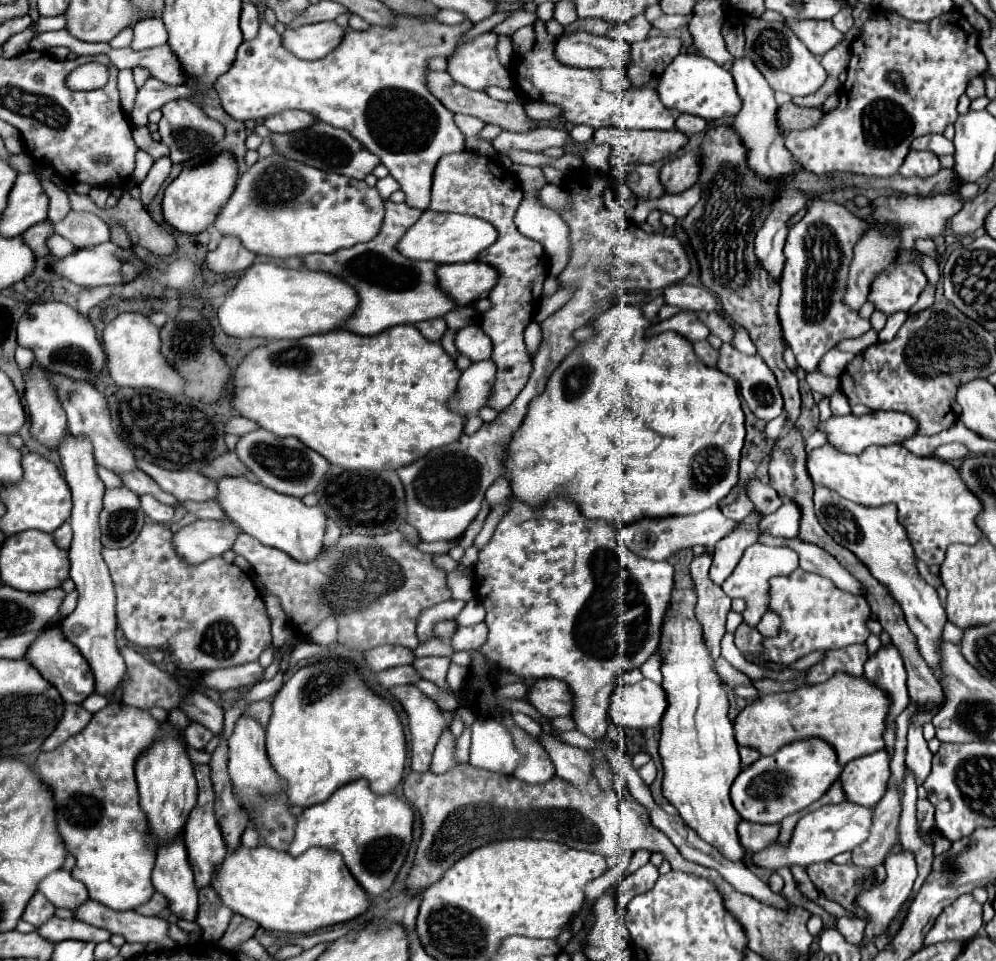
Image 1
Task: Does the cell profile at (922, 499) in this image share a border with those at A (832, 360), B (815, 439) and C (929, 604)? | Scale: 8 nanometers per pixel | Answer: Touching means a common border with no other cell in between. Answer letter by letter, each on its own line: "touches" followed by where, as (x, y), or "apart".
A: apart
B: touches (817, 447)
C: touches (871, 507)

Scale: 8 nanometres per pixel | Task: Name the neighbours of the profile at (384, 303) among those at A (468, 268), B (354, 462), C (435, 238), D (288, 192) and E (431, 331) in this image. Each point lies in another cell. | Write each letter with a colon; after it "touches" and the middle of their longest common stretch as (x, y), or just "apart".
A: touches (442, 288)
B: touches (377, 333)
C: touches (405, 255)
D: touches (353, 245)
E: touches (428, 319)

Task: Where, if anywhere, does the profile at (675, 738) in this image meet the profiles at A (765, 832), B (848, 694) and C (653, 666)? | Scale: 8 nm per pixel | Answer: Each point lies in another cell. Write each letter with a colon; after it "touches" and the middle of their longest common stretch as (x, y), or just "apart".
A: touches (738, 837)
B: touches (734, 736)
C: touches (661, 665)

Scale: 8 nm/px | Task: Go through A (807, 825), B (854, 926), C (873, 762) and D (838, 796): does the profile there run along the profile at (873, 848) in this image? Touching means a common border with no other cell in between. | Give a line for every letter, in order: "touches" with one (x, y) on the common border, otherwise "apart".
A: touches (869, 830)
B: apart
C: touches (881, 797)
D: apart

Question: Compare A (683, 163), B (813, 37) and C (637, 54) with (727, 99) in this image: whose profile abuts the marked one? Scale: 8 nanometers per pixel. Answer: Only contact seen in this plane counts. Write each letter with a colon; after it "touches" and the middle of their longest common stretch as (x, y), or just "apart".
A: apart
B: apart
C: touches (668, 65)

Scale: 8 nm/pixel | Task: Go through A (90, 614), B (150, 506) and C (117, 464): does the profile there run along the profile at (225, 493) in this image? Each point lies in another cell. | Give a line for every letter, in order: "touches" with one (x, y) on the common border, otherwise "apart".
A: apart
B: apart
C: apart

